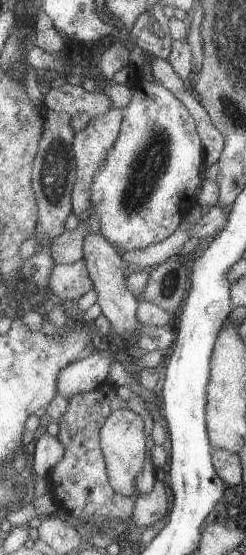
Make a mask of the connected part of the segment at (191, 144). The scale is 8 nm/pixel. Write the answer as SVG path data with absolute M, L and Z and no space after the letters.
M141 75L136 77L131 76L131 80L128 85L134 89L134 97L132 101L128 103L126 108L123 110L123 122L121 125L121 134L119 138L115 141L115 144L110 148L110 151L107 153L105 165L103 168L94 176L93 183L93 215L96 215L101 221L101 232L104 234L104 237L118 251L136 251L136 249L146 249L158 241L164 241L166 237L170 237L182 223L185 215L188 214L190 209L194 205L198 204L197 191L201 186L201 183L205 180L204 171L206 170L205 165L205 146L201 138L201 134L197 130L197 122L192 115L192 112L170 91L164 84L158 83L155 80L154 83L149 83L141 78Z

